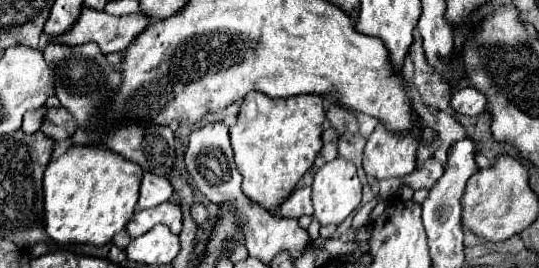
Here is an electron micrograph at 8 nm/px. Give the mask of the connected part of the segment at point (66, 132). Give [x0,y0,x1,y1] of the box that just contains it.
[41,108,75,142]

